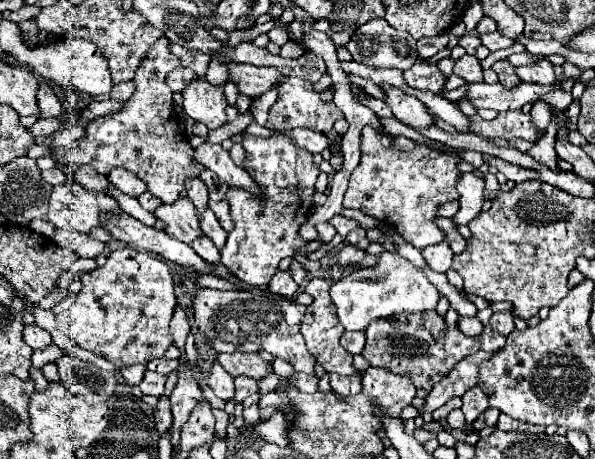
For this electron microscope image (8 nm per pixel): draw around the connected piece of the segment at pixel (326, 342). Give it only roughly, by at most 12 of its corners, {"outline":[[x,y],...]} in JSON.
{"outline":[[312,278],[314,298],[302,334],[316,362],[336,374],[356,372],[340,346],[344,332],[330,298],[330,284]]}

